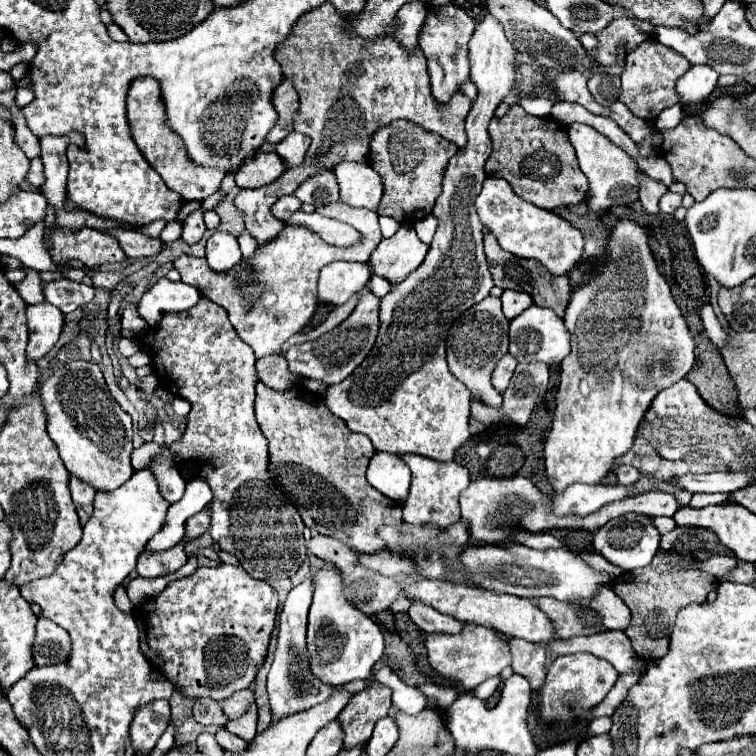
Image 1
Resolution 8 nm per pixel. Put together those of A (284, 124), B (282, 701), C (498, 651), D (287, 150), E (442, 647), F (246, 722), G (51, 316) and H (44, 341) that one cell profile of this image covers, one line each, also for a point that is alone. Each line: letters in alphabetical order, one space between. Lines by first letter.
A
B
C E
D
F
G H

